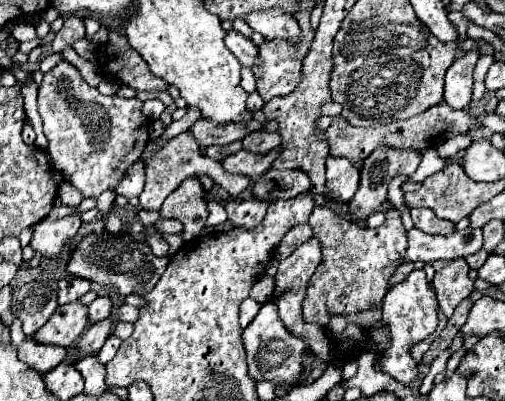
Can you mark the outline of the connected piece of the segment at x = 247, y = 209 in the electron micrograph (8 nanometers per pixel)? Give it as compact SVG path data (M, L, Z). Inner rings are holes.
M232 199L224 205L224 209L228 213L228 221L236 227L252 227L264 219L268 203L256 199Z

